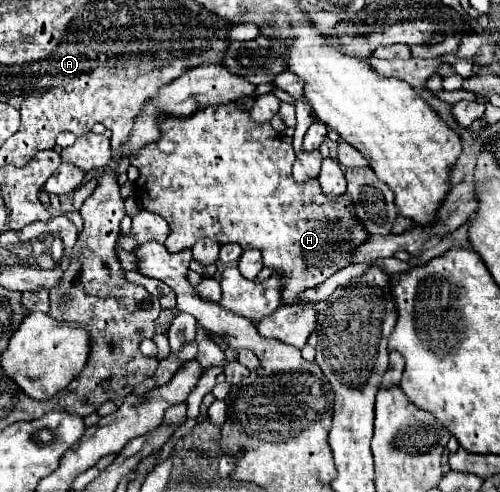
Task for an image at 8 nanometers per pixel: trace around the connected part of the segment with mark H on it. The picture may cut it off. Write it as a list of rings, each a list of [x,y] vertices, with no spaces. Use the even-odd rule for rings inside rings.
[[[233,102],[227,106],[199,110],[187,120],[163,118],[159,128],[161,138],[131,154],[131,164],[141,172],[135,182],[135,194],[141,206],[153,214],[159,214],[169,224],[165,248],[169,252],[181,252],[191,248],[203,236],[215,238],[219,244],[237,242],[243,250],[257,248],[263,254],[263,266],[273,268],[273,274],[283,282],[281,302],[287,306],[309,304],[319,312],[323,302],[307,302],[301,300],[299,294],[349,266],[353,252],[369,238],[365,226],[359,224],[347,194],[335,196],[329,202],[329,196],[323,194],[317,178],[297,184],[291,174],[295,162],[291,142],[283,136],[265,138],[265,132],[275,132],[271,124],[255,124],[249,110],[237,108]]]

